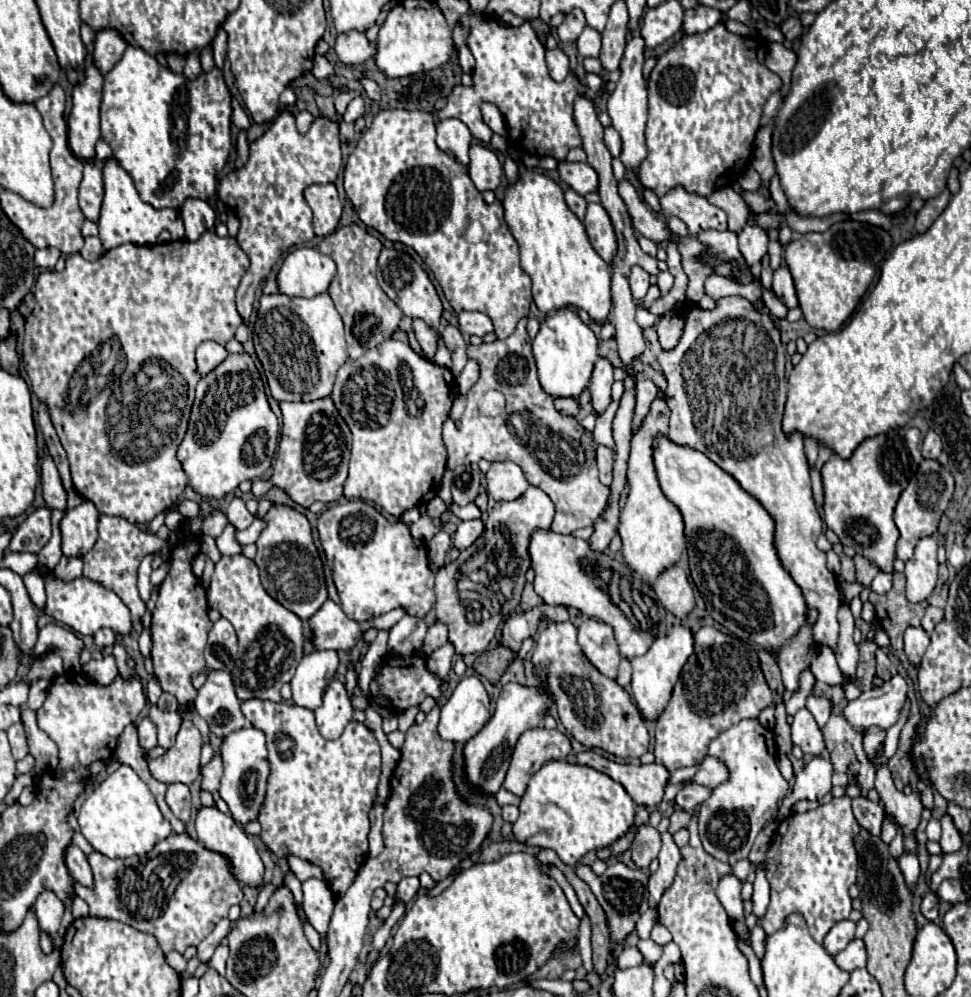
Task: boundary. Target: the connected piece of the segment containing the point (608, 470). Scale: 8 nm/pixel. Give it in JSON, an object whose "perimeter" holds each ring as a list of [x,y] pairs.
{"perimeter":[[[599,446],[599,448],[597,448],[599,480],[601,480],[605,486],[611,486],[611,482],[613,482],[613,462],[615,462],[613,450],[609,450],[607,446]]]}

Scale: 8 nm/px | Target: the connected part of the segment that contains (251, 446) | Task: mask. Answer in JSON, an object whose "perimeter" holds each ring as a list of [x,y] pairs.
{"perimeter":[[[229,354],[213,372],[197,384],[187,434],[177,458],[189,478],[189,486],[209,500],[221,500],[243,480],[255,480],[271,466],[279,422],[263,392],[261,376],[249,354]]]}

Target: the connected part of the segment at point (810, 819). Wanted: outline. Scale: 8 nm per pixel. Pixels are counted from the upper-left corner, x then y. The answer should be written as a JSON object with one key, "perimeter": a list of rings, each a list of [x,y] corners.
{"perimeter":[[[847,796],[833,798],[829,804],[821,804],[803,814],[791,814],[787,818],[787,828],[783,834],[777,834],[773,838],[765,862],[767,878],[771,882],[771,902],[767,914],[759,918],[759,922],[763,924],[767,934],[779,930],[785,918],[791,912],[799,910],[799,914],[803,914],[807,920],[811,936],[821,944],[833,924],[849,918],[849,886],[855,884],[859,866],[853,840],[859,830],[861,826],[851,812],[851,798]]]}

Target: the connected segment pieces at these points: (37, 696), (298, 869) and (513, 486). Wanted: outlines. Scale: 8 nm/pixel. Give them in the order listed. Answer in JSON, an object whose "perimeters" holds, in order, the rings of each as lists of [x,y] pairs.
{"perimeters":[[[[40,680],[30,687],[27,706],[37,711],[43,704],[47,696],[47,689],[50,686],[50,682],[46,680]]],[[[287,854],[287,862],[289,862],[291,870],[295,872],[295,876],[297,876],[299,880],[307,880],[309,876],[313,876],[313,878],[323,878],[323,870],[319,870],[315,864],[309,864],[309,862],[305,862],[305,860],[295,858],[293,854]]],[[[493,462],[485,474],[487,492],[493,500],[515,500],[519,498],[529,482],[515,462]]]]}

